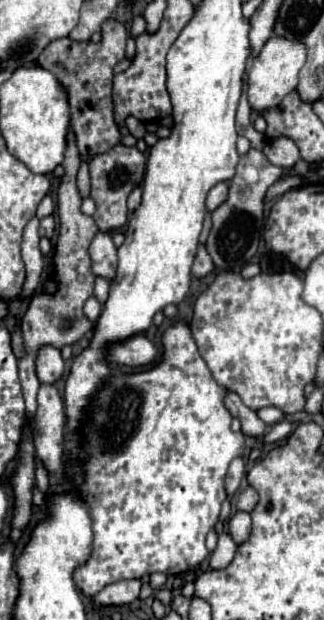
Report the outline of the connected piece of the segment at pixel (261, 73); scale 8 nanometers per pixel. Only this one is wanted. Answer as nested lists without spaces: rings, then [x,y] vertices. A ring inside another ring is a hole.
[[[272,36],[264,48],[258,52],[258,56],[252,60],[252,68],[248,72],[248,102],[250,106],[262,114],[268,108],[278,106],[278,102],[282,102],[282,98],[292,92],[298,84],[298,72],[306,62],[306,48],[302,42],[294,42],[288,38],[278,38]]]

